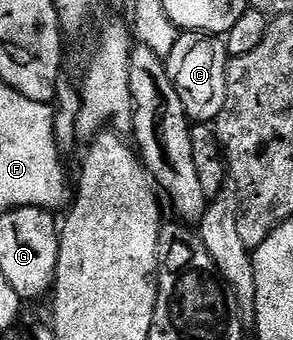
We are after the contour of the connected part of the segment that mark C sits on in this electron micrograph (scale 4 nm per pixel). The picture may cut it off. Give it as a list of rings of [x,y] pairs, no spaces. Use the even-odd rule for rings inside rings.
[[[183,31],[173,44],[173,51],[165,60],[167,74],[192,122],[214,123],[221,115],[225,107],[228,60],[227,42],[219,35]]]

